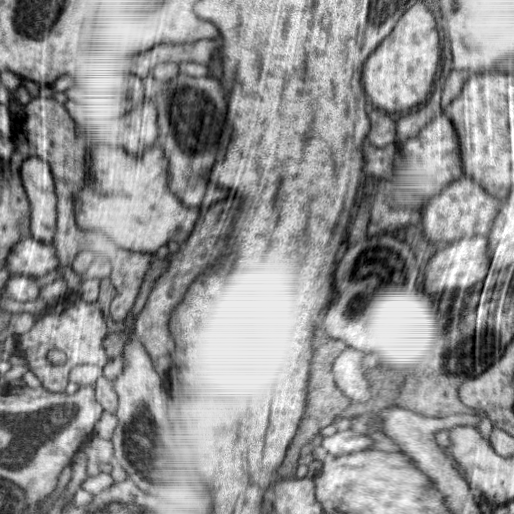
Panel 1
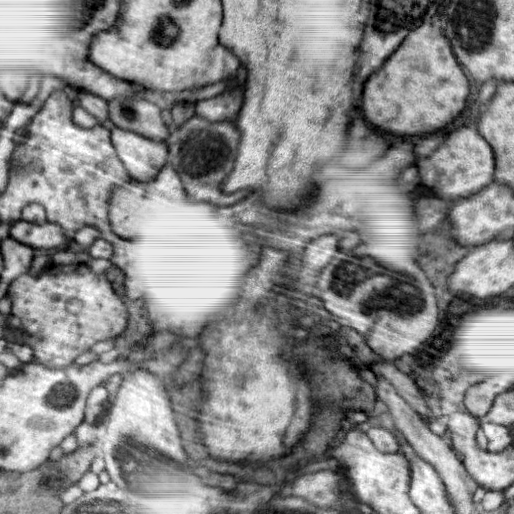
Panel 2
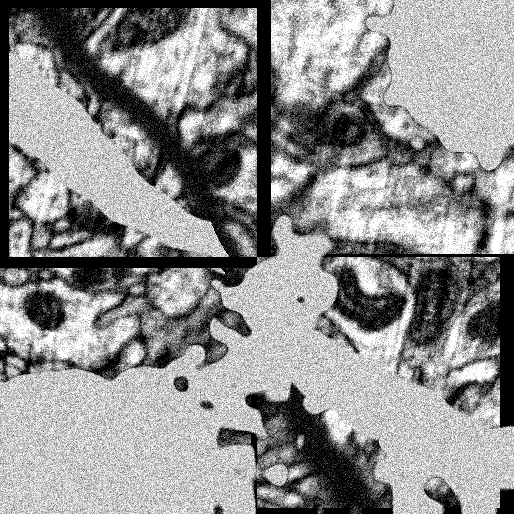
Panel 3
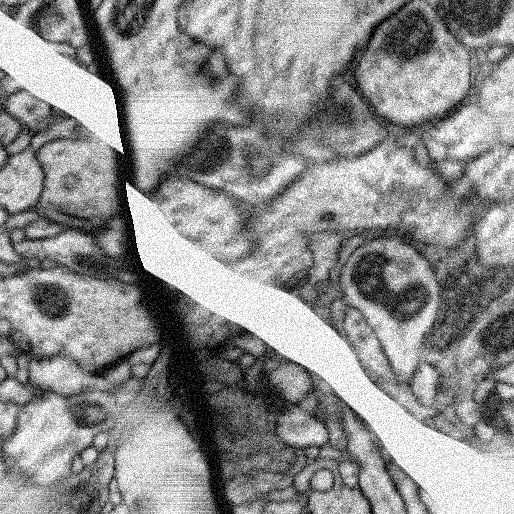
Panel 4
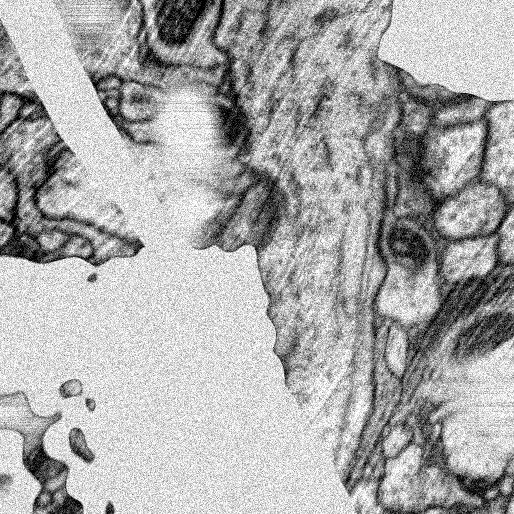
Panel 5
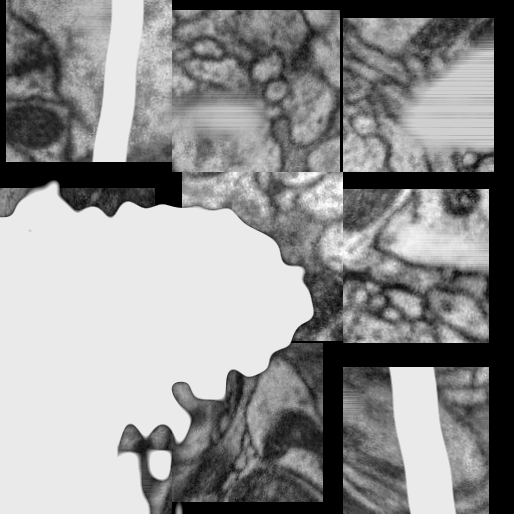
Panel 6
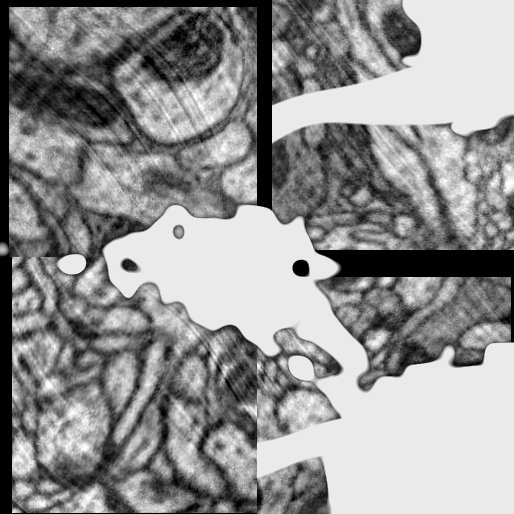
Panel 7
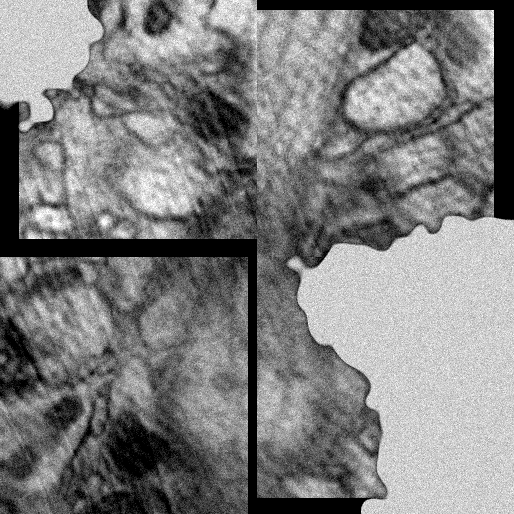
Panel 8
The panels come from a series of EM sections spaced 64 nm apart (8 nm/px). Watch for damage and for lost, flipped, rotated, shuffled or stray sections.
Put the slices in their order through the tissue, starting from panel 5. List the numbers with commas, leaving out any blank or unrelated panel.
5, 1, 8, 2, 6, 4, 3, 7

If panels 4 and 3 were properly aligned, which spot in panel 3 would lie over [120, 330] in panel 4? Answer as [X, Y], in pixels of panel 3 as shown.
[103, 336]

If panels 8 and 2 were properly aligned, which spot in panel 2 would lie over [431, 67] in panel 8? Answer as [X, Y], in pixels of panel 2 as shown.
[442, 48]

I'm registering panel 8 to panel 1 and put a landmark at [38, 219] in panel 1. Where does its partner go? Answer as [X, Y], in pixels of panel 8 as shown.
[44, 187]

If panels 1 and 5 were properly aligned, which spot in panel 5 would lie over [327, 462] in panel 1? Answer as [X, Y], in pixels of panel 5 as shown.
[387, 463]

